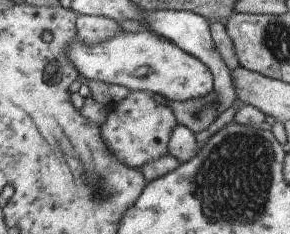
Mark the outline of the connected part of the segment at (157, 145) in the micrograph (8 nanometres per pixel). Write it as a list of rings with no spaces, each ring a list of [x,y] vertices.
[[[132,91],[125,101],[111,103],[108,112],[108,118],[101,125],[102,136],[112,153],[128,166],[141,170],[147,163],[171,154],[172,137],[180,123],[174,109],[159,103],[151,92]]]

